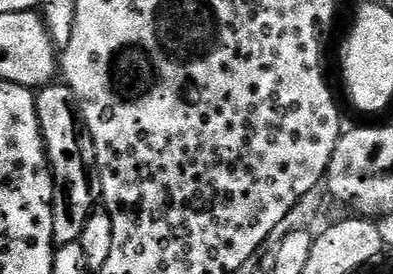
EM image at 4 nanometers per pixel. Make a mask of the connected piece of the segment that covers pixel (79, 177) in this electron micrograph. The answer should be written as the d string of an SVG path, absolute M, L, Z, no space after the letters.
M49 83L43 86L36 93L36 110L56 187L56 197L52 201L54 211L52 239L57 246L62 246L80 240L82 227L86 227L86 219L98 205L98 170L94 139L82 119L80 108L76 106L74 91L70 91L68 85Z

